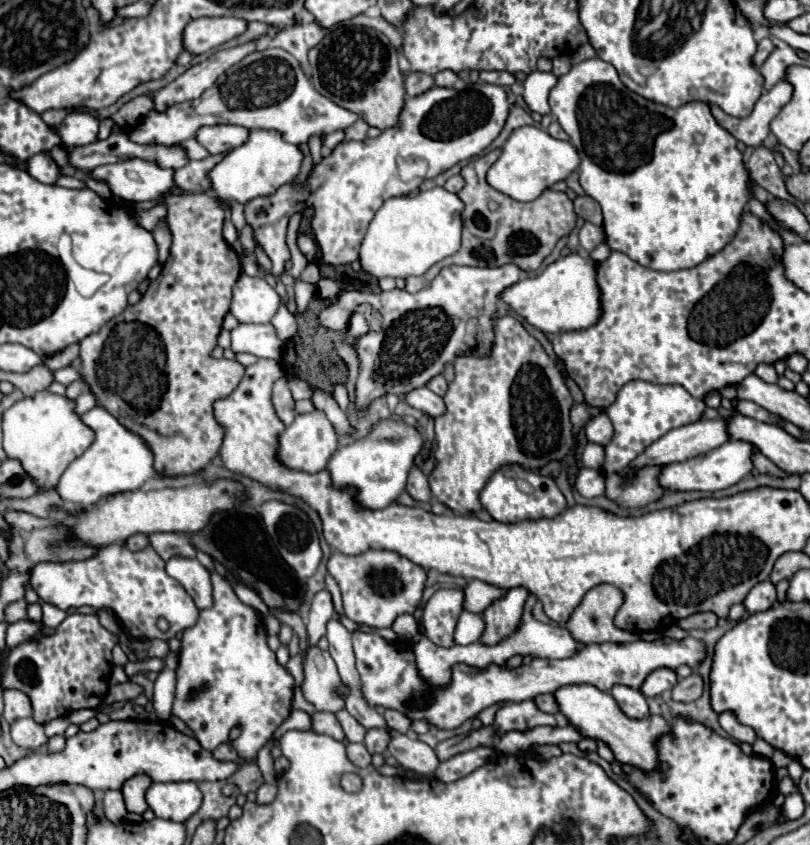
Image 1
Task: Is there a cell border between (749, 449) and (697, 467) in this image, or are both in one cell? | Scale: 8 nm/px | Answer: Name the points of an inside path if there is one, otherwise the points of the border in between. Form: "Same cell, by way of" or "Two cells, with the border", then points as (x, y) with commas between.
Same cell, by way of (713, 467)

